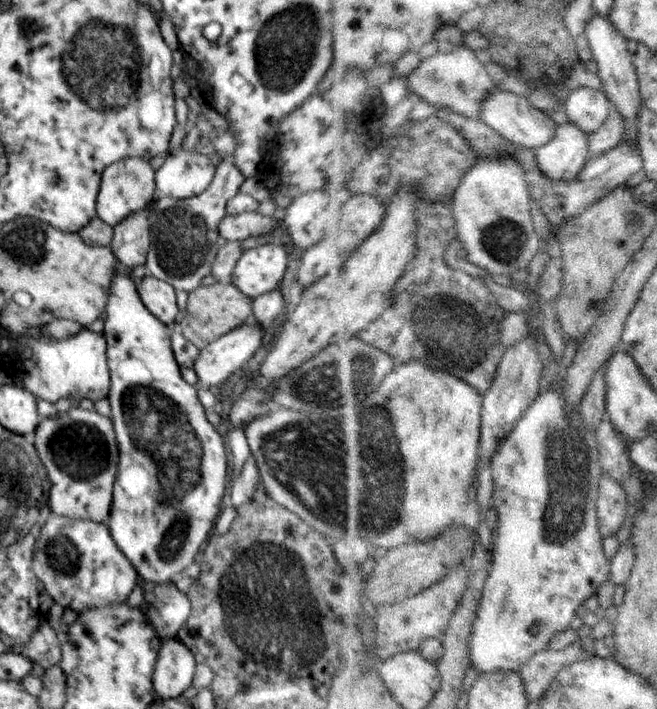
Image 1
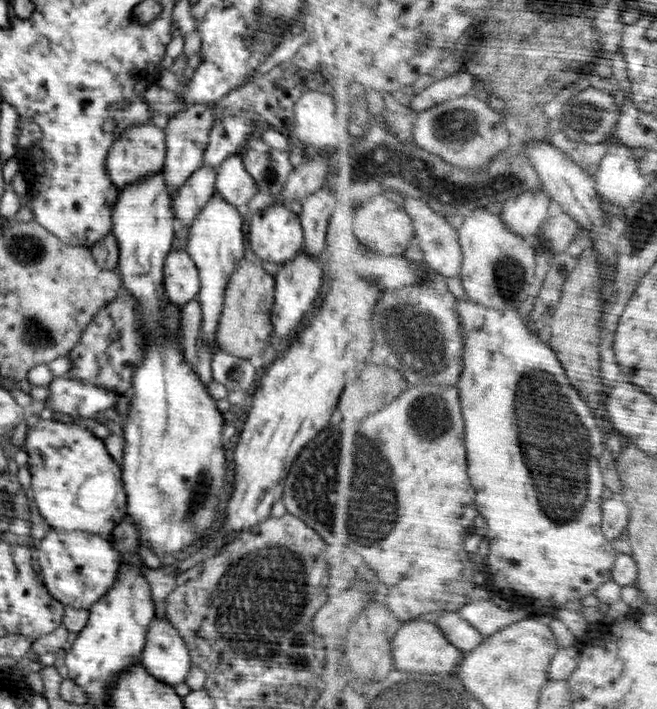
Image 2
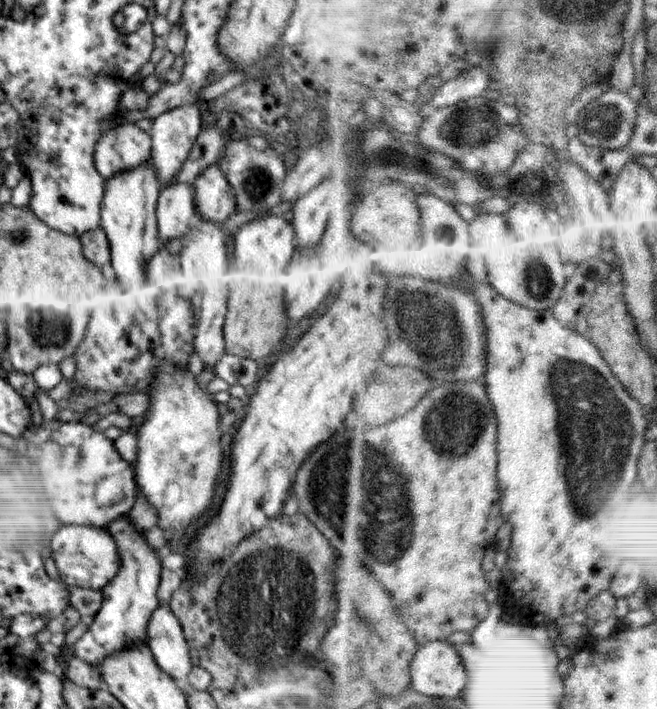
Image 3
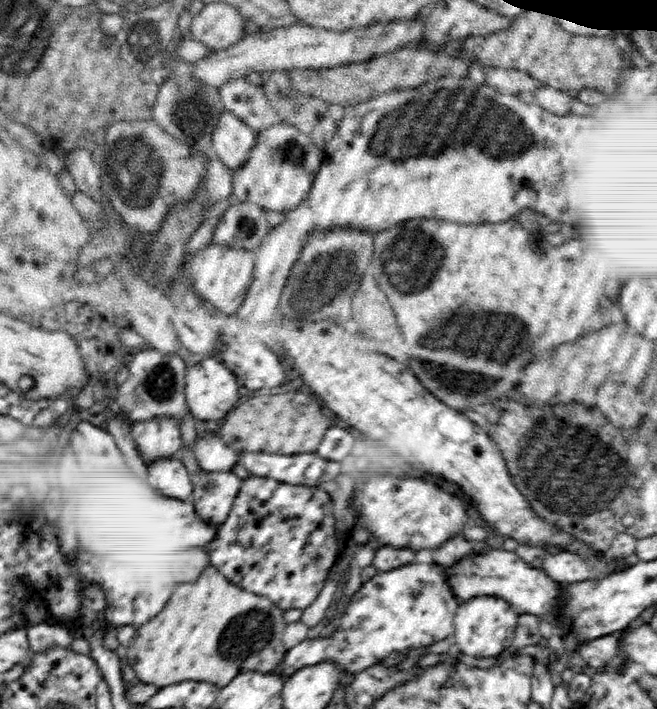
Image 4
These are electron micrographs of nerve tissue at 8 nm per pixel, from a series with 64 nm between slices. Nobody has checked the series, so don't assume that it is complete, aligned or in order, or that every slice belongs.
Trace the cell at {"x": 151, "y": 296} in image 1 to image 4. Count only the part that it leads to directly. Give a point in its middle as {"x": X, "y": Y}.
{"x": 215, "y": 494}

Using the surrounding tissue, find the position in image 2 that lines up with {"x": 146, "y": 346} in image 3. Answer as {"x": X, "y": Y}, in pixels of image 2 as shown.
{"x": 141, "y": 351}

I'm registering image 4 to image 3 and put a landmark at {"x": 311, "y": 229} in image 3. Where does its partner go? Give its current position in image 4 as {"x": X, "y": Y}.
{"x": 213, "y": 350}

